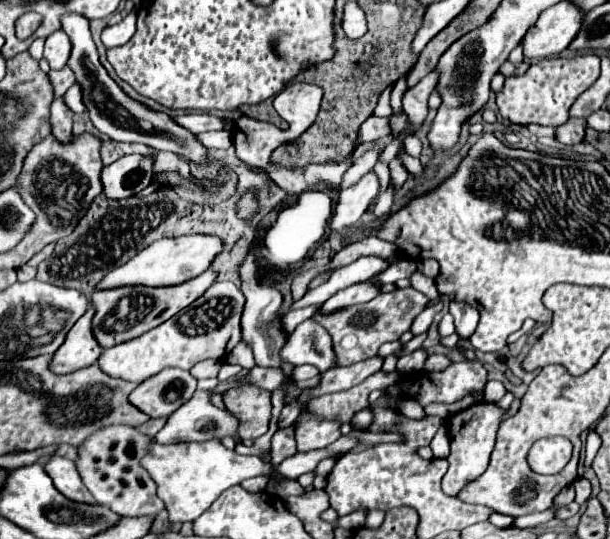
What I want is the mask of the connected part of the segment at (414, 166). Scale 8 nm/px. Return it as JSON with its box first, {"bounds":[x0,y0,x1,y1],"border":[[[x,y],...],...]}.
{"bounds":[398,147,422,175],"border":[[[404,147],[400,149],[398,157],[400,157],[400,161],[404,163],[404,167],[406,167],[410,173],[416,173],[416,175],[420,175],[420,173],[422,173],[422,165],[420,165],[420,159],[418,159],[418,157],[412,157],[412,155],[408,155]]]}

